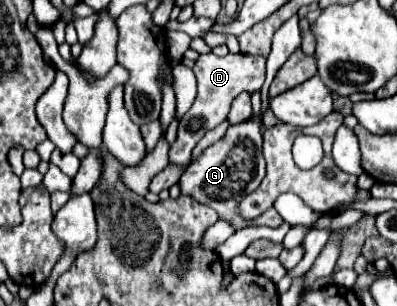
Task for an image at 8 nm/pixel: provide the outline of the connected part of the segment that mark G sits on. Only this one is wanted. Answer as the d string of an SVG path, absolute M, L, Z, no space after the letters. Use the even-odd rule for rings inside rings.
M258 91L252 93L252 107L252 117L238 125L230 125L226 129L226 135L214 145L210 145L198 161L192 161L178 181L182 195L188 195L212 207L218 217L222 221L228 221L234 229L242 229L246 225L280 227L284 223L278 213L264 213L256 221L240 221L240 217L236 217L236 205L244 199L248 191L254 191L266 175L266 163L262 155L262 101Z

